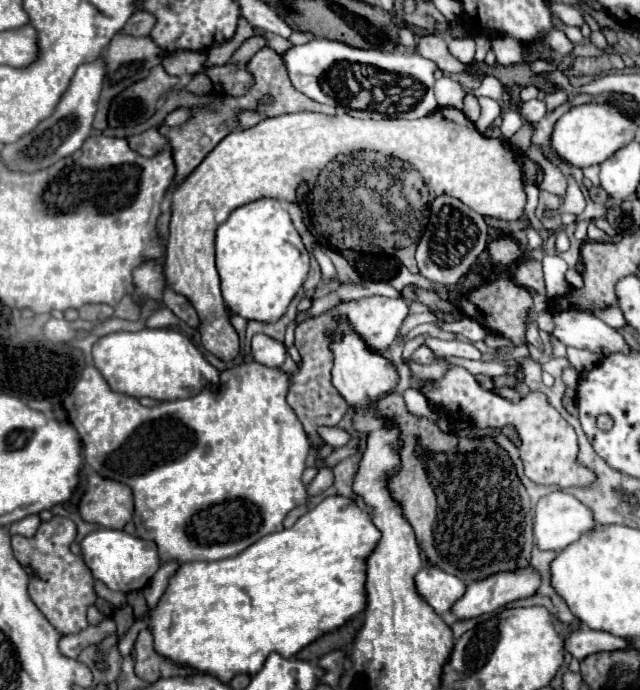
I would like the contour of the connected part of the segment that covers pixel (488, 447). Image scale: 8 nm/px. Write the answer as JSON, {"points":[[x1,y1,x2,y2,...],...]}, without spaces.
{"points":[[388,394,384,400,380,400,378,410,384,416,392,416,402,430,402,468,390,480,390,488,392,496,402,504,404,516,412,524,418,546,426,554,428,562,448,574,454,574,462,582,476,582,498,572,528,568,532,558,530,500,508,454,498,448,492,438,472,440,440,432,438,426,426,418,416,418,406,412,400,394]]}

